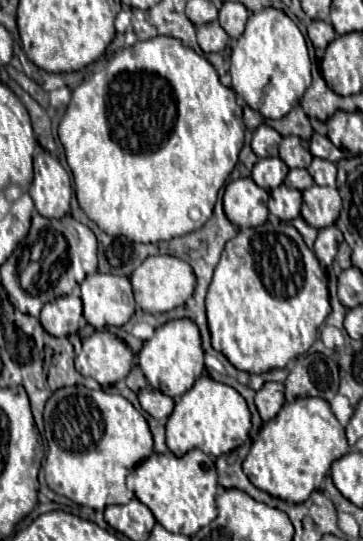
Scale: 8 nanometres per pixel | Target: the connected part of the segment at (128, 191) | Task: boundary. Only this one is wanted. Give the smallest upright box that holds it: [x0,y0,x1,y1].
[58,35,244,243]

